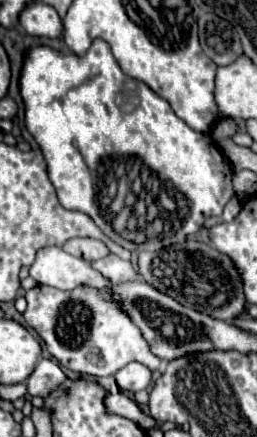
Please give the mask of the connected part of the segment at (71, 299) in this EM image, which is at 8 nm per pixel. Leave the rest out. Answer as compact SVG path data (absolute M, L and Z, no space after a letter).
M36 285L34 289L26 291L26 301L28 309L24 311L24 319L42 337L48 353L70 371L106 377L116 375L132 361L146 365L150 371L156 371L162 363L162 359L150 351L132 317L122 309L122 303L110 297L110 289L80 285L76 289L62 291Z

